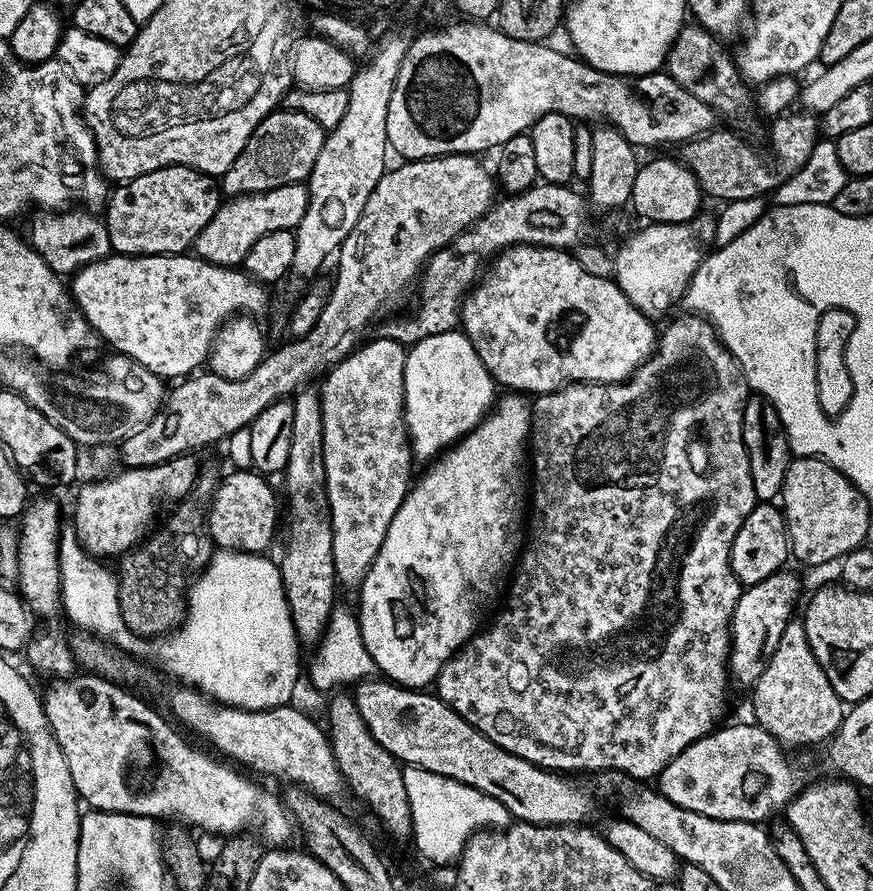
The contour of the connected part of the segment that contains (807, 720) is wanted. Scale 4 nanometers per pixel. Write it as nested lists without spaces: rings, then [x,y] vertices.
[[[793,618],[788,621],[786,630],[782,630],[782,638],[778,638],[778,650],[766,662],[766,670],[751,685],[752,712],[755,723],[759,724],[762,730],[769,732],[782,746],[792,748],[804,748],[807,744],[820,744],[832,739],[844,721],[846,711],[845,701],[834,694],[834,686],[830,686],[830,678],[826,678],[826,670],[818,666],[818,658],[810,650],[810,642],[806,638],[804,621],[800,618]]]

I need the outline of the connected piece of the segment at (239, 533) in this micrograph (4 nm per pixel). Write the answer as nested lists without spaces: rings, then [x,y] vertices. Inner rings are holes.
[[[232,470],[228,477],[221,479],[216,493],[208,505],[208,534],[217,549],[229,552],[267,553],[272,544],[272,535],[276,532],[276,496],[267,484],[265,477],[255,470]]]

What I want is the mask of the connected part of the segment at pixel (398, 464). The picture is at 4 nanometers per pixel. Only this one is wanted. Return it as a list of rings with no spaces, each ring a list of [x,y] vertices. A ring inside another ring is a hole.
[[[395,338],[389,340],[372,340],[361,343],[355,352],[351,352],[345,360],[341,360],[335,368],[331,369],[323,377],[324,388],[319,391],[322,402],[322,450],[324,451],[324,465],[326,466],[326,494],[328,495],[328,512],[332,516],[332,553],[334,554],[334,570],[336,571],[336,583],[341,589],[359,589],[360,583],[366,578],[382,542],[386,538],[386,530],[390,530],[390,522],[402,506],[402,502],[408,497],[412,464],[414,457],[408,439],[408,427],[404,425],[404,367],[408,353],[405,345]]]

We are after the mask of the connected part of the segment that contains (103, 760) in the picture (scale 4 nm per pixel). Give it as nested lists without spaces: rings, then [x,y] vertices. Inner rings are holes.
[[[91,674],[56,678],[49,684],[52,685],[42,692],[44,713],[62,750],[62,758],[66,758],[66,767],[70,770],[77,797],[89,809],[153,818],[173,816],[176,819],[173,821],[183,822],[193,829],[205,828],[208,832],[221,832],[221,837],[224,838],[256,830],[252,828],[264,828],[262,840],[268,846],[287,845],[287,840],[294,836],[292,817],[279,795],[275,796],[274,793],[267,792],[262,785],[247,780],[243,771],[221,762],[215,755],[207,756],[206,753],[199,752],[194,745],[187,744],[171,728],[173,725],[167,719],[164,721],[146,701],[139,700],[132,693],[135,691]]]

